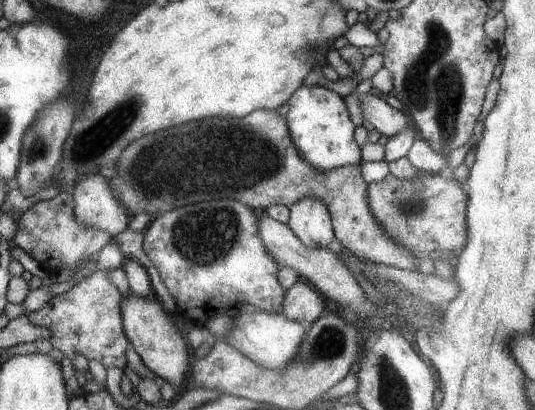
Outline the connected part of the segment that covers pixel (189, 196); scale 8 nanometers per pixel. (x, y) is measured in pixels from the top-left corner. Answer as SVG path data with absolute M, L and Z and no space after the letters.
M254 110L243 118L192 120L180 127L138 138L122 150L118 161L112 165L116 175L107 180L113 195L132 217L145 211L153 218L170 209L206 200L238 200L255 211L264 212L270 205L281 203L290 209L300 200L317 198L328 208L335 238L346 250L364 261L417 270L414 266L416 255L390 238L376 221L368 203L368 184L362 177L361 165L317 170L297 154L284 115L278 115L274 110Z

